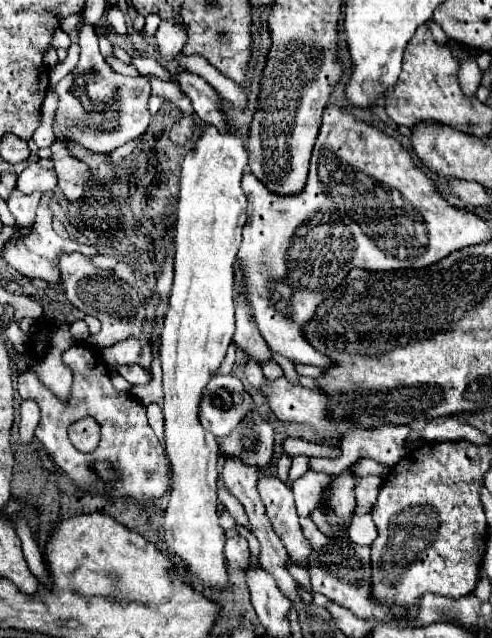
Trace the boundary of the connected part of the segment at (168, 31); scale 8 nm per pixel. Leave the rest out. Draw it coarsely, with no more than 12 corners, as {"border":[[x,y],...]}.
{"border":[[169,19],[157,29],[165,69],[181,53],[187,35],[183,23]]}

